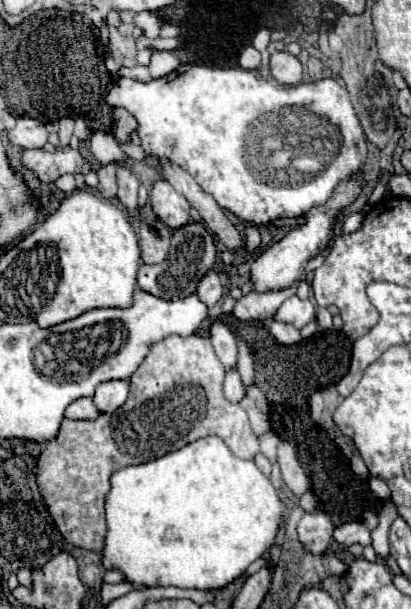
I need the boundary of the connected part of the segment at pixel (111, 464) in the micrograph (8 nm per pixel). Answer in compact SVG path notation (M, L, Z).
M172 335L156 343L146 355L146 359L140 363L136 373L130 377L130 397L122 407L118 407L114 413L102 413L94 421L70 421L70 419L62 421L60 433L56 435L54 441L50 441L42 449L38 457L36 485L58 531L64 535L66 541L90 551L100 551L104 547L106 539L104 503L110 491L110 477L112 473L128 465L140 465L164 457L208 435L222 437L222 441L232 449L234 455L242 459L254 459L254 455L260 451L258 437L250 427L248 413L240 405L230 403L224 397L222 381L224 381L224 365L222 361L218 361L218 355L214 353L214 347L208 337Z

